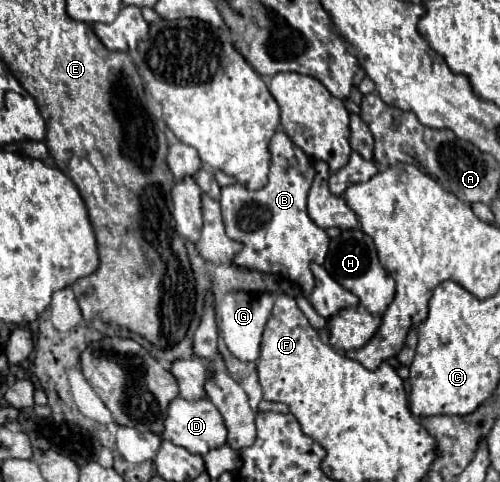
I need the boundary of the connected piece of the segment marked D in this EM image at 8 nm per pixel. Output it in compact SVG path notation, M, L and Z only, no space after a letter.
M175 398L169 408L167 408L167 418L165 418L165 430L161 434L165 440L183 446L185 450L193 454L205 456L211 448L217 448L219 444L225 444L227 430L223 428L223 420L219 420L217 408L207 400L185 400L185 398Z

